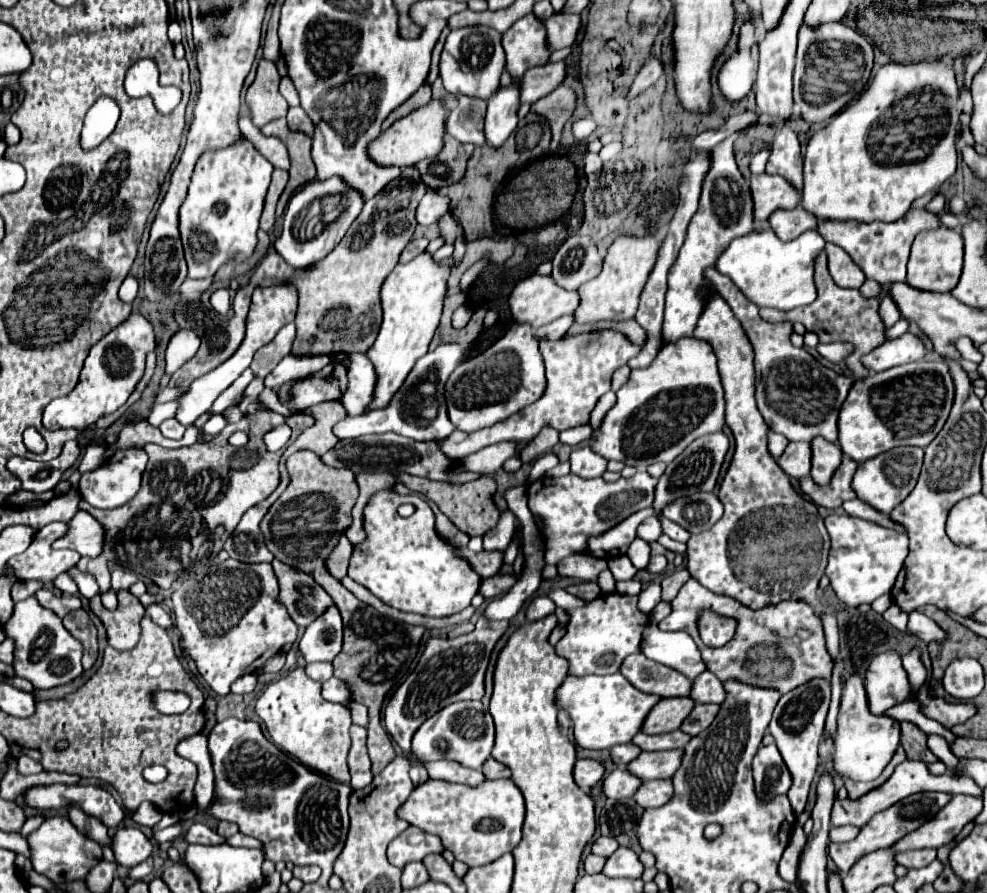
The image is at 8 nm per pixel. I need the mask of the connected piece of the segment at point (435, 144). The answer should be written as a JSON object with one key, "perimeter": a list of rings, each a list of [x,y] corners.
{"perimeter":[[[431,99],[427,105],[415,109],[407,117],[395,121],[389,129],[381,131],[381,135],[369,143],[367,151],[371,155],[371,161],[385,165],[385,167],[395,165],[395,167],[403,169],[403,167],[411,167],[411,165],[419,163],[421,159],[435,157],[441,151],[441,145],[443,145],[445,117],[447,117],[447,111],[443,109],[441,101]]]}

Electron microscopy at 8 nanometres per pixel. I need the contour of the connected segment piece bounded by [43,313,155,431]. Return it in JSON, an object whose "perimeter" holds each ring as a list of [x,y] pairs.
{"perimeter":[[[131,313],[125,323],[115,327],[97,345],[91,347],[79,383],[75,389],[59,399],[53,399],[43,411],[43,425],[49,431],[55,429],[77,429],[85,431],[99,417],[117,411],[133,393],[145,369],[145,355],[155,349],[155,331],[151,323],[139,315]]]}

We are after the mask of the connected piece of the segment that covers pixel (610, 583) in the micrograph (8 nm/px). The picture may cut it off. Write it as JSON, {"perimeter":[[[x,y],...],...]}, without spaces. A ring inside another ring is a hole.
{"perimeter":[[[609,568],[605,569],[605,571],[602,571],[599,574],[599,577],[597,579],[597,583],[599,587],[601,587],[601,592],[603,594],[605,593],[614,593],[616,591],[615,587],[615,579],[610,572]]]}

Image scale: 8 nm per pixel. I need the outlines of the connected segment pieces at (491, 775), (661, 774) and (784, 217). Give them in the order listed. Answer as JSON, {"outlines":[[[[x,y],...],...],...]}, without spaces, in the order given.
{"outlines":[[[[493,757],[487,759],[487,763],[483,763],[481,771],[483,771],[483,775],[485,775],[487,779],[501,779],[501,777],[509,777],[509,775],[511,775],[511,771],[509,771],[503,763],[495,761]]],[[[683,749],[641,753],[631,763],[627,763],[627,771],[631,771],[631,775],[639,777],[641,781],[671,779],[677,767],[681,765],[681,755],[683,755]]],[[[779,209],[769,217],[769,223],[781,241],[791,241],[791,239],[799,237],[803,231],[817,227],[815,215],[811,215],[803,209],[791,209],[791,211]]]]}

